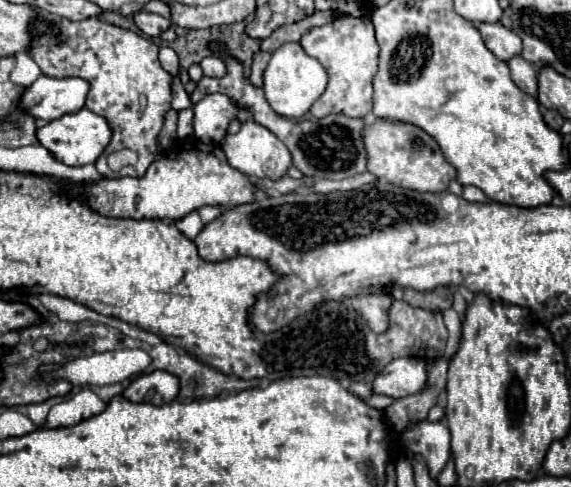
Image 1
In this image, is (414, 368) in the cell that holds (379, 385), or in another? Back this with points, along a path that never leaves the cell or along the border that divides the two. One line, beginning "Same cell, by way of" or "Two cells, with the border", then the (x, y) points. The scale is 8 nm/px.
Same cell, by way of (397, 377)

